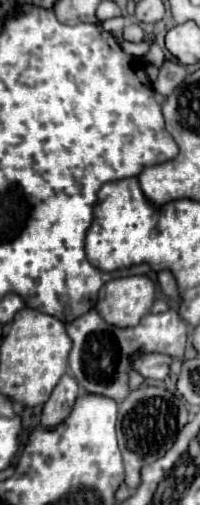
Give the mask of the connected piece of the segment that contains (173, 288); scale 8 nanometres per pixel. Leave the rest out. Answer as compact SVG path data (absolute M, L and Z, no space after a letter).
M160 271L160 273L158 273L158 283L160 283L164 295L168 295L170 299L174 299L174 301L180 303L178 285L176 285L176 279L174 279L174 275L172 275L170 271Z

